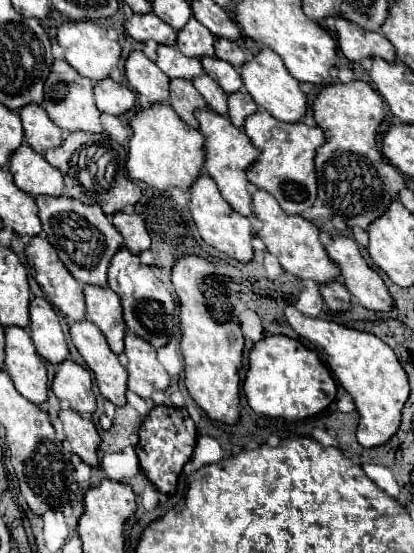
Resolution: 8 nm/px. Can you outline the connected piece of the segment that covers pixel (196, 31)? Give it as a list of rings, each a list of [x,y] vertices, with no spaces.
[[[194,17],[184,25],[184,29],[178,33],[178,49],[186,57],[202,59],[202,55],[214,55],[214,41],[216,37]]]

